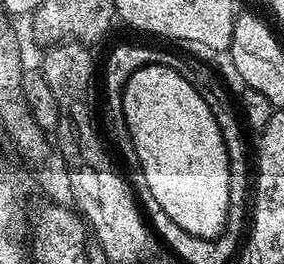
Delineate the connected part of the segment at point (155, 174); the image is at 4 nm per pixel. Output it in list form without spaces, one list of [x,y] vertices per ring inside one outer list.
[[[173,65],[145,66],[132,74],[124,88],[122,118],[126,122],[126,131],[130,134],[130,145],[134,147],[134,158],[142,165],[141,181],[148,184],[152,196],[156,196],[156,201],[160,203],[160,208],[164,208],[164,212],[168,212],[168,216],[172,216],[172,220],[176,224],[180,224],[180,228],[184,228],[184,232],[201,238],[217,238],[226,229],[226,220],[230,217],[230,157],[226,151],[224,136],[216,124],[216,116],[212,116],[212,108],[208,108],[208,104],[204,104],[204,96],[200,96],[200,92],[196,92],[193,84],[180,76]]]

